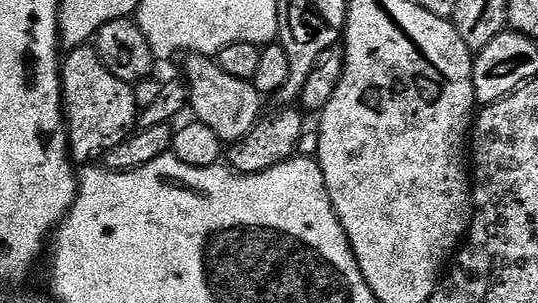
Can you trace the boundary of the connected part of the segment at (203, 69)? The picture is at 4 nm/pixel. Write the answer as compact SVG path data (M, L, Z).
M191 54L186 63L184 82L190 92L189 110L194 110L193 118L203 123L223 144L235 143L252 125L256 125L263 114L262 99L259 88L253 82L237 79L229 73L224 73L220 65L205 55Z

